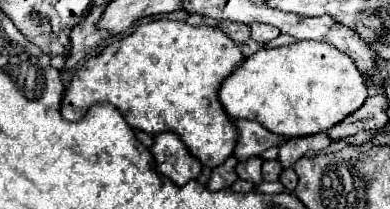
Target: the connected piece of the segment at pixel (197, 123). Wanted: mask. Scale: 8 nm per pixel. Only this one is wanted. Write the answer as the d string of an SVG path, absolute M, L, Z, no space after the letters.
M152 21L142 23L128 37L114 41L100 55L88 59L72 77L64 99L62 99L62 117L70 121L82 119L88 109L96 103L112 103L120 109L130 127L142 129L146 133L174 131L190 149L190 153L206 167L222 165L238 143L238 129L234 119L230 119L218 99L218 89L222 81L238 67L242 53L230 37L214 27L192 27L184 21Z

